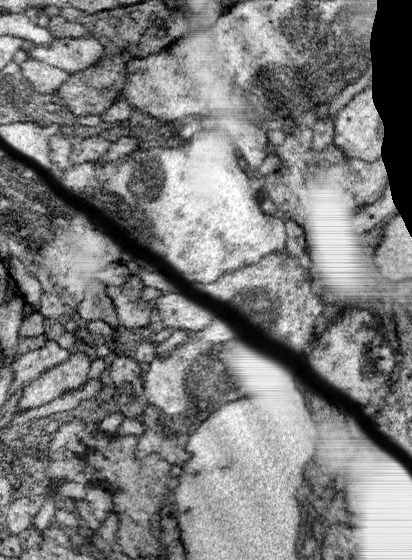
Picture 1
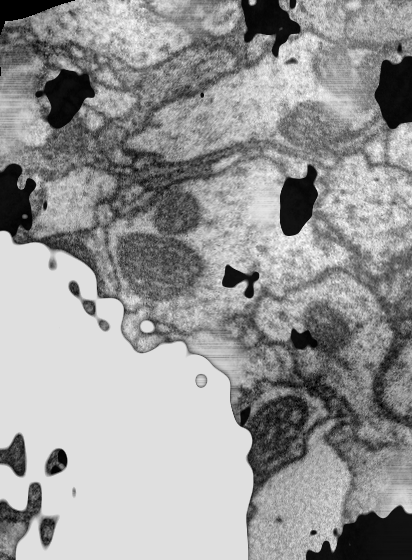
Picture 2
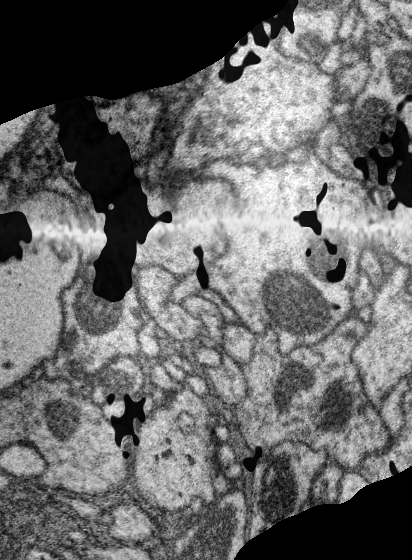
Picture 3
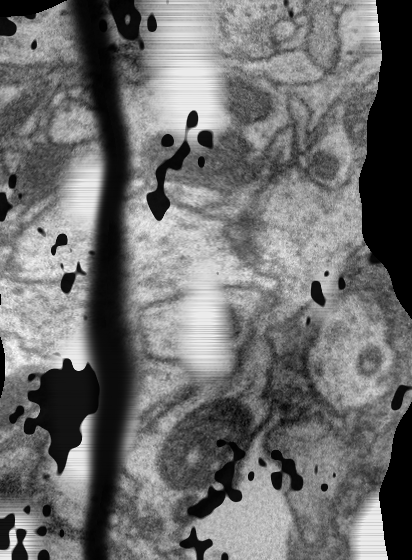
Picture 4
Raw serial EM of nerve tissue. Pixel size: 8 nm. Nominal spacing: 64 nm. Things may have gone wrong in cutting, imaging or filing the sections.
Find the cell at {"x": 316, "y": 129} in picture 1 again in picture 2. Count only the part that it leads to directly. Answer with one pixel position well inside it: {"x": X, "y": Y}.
{"x": 374, "y": 150}

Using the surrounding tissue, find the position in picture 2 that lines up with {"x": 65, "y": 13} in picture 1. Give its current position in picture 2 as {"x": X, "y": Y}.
{"x": 111, "y": 63}

